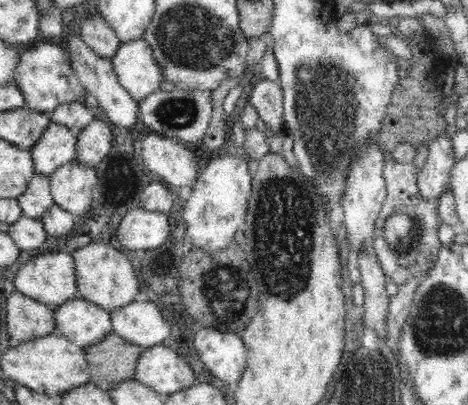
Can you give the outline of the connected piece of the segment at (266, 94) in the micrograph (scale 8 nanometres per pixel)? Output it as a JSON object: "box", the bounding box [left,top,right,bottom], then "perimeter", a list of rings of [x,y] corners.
{"box":[250,78,286,136],"perimeter":[[[263,78],[256,83],[253,86],[250,103],[266,123],[268,135],[281,136],[286,133],[282,124],[284,98],[277,81]]]}

